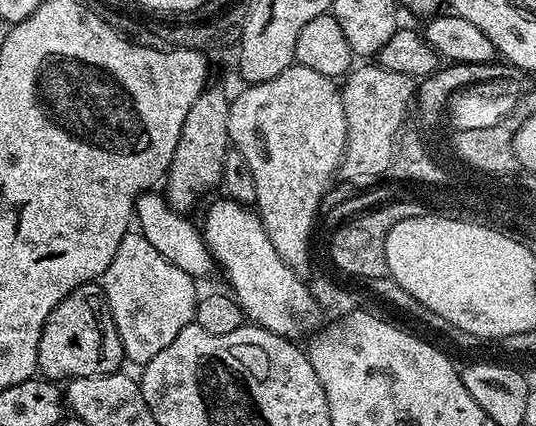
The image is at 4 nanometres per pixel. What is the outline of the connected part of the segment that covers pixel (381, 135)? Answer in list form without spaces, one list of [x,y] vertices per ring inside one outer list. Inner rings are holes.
[[[371,65],[355,66],[341,84],[342,104],[346,118],[346,152],[338,167],[337,178],[358,183],[361,179],[378,181],[386,170],[391,170],[396,151],[390,145],[399,138],[398,123],[411,114],[412,100],[416,95],[416,81],[404,73],[392,73],[388,69]]]

